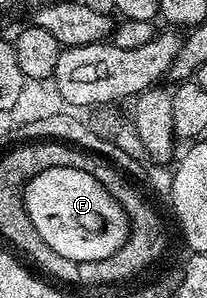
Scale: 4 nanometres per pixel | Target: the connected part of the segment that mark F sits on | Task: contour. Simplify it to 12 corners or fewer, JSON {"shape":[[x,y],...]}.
{"shape":[[82,169],[25,184],[42,241],[76,264],[122,249],[122,205]]}

